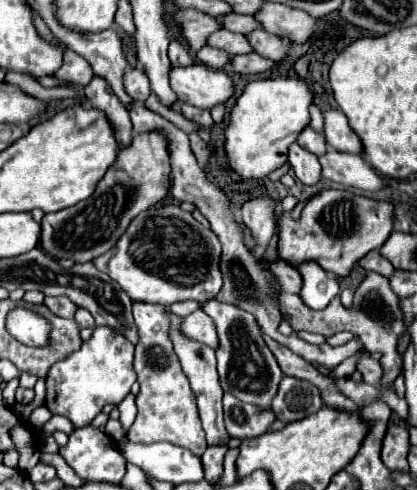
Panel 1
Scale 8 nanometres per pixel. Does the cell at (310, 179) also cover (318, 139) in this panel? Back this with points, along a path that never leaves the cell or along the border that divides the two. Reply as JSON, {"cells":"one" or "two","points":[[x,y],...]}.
{"cells":"two","points":[[296,141],[297,144],[299,144],[299,146],[302,146],[303,148],[305,148],[305,150],[312,152],[315,156],[318,157]]}

